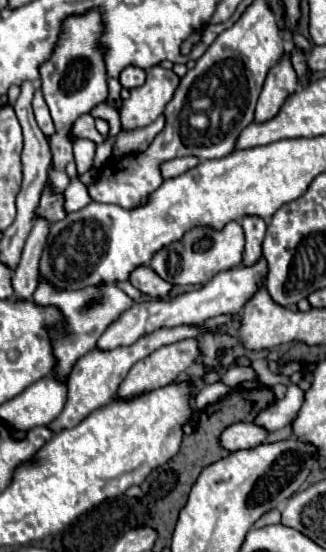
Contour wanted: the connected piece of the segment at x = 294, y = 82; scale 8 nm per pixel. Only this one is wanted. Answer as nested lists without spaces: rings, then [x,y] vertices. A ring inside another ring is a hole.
[[[288,51],[282,55],[282,59],[268,71],[264,89],[260,93],[258,105],[256,105],[256,119],[254,121],[266,121],[272,119],[280,107],[284,105],[286,97],[298,89],[298,77],[292,69],[292,61],[288,57]]]

